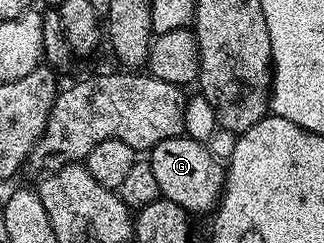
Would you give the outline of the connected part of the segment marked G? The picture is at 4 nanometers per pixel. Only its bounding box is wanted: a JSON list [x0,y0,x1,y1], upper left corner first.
[150,135,225,212]

